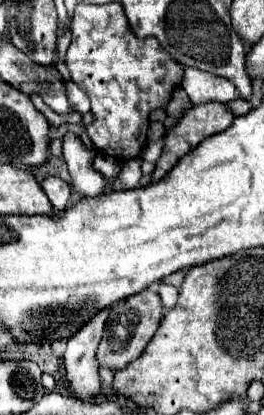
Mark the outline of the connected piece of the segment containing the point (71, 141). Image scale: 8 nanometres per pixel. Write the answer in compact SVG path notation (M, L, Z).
M74 132L64 134L62 152L68 164L68 172L72 176L72 188L82 198L104 194L104 178L92 166L98 152L94 148L86 148L84 142Z

